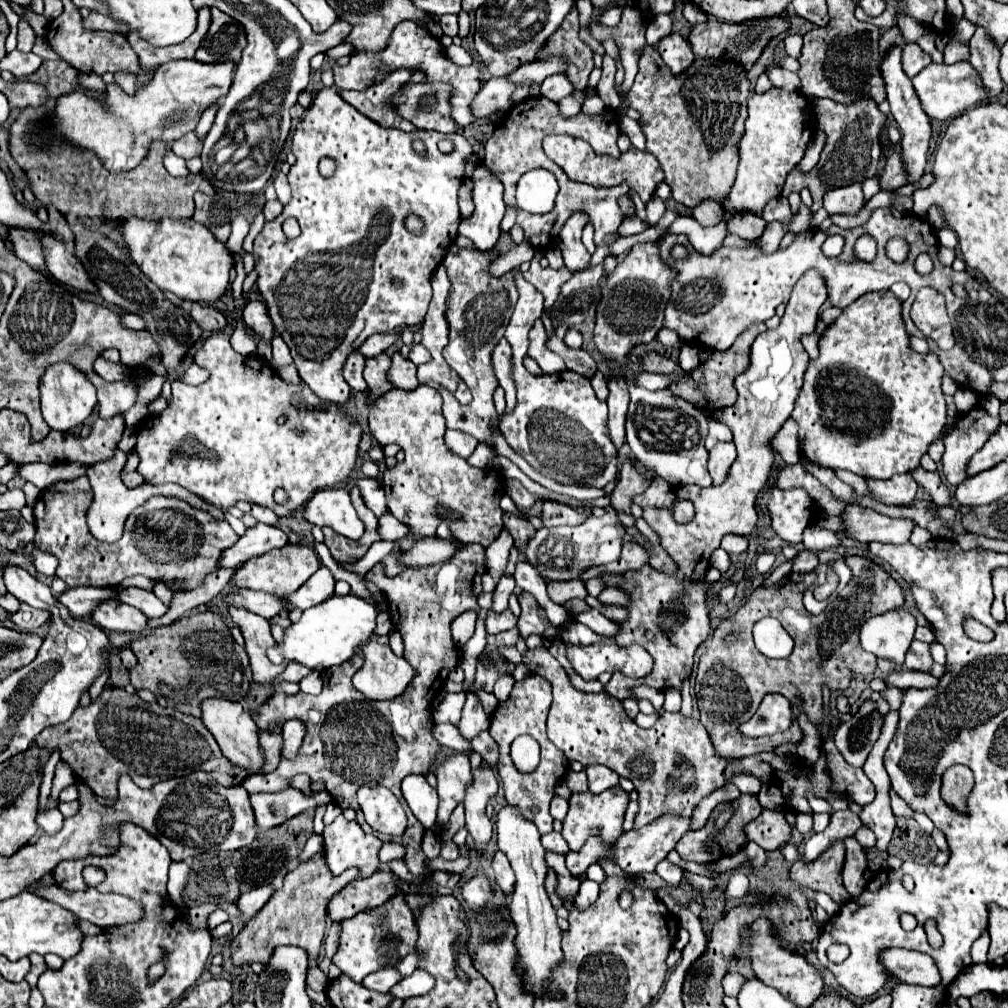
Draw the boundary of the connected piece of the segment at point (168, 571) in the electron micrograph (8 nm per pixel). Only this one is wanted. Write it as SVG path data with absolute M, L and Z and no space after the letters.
M80 476L72 482L58 482L50 488L40 492L36 506L34 506L34 516L36 516L36 524L38 524L36 536L44 536L44 540L48 542L48 550L52 554L56 554L56 558L60 560L56 576L62 578L68 586L84 584L84 586L104 588L104 586L114 586L114 584L122 582L124 578L142 574L142 576L158 580L158 582L174 582L174 580L182 578L182 580L186 580L184 582L186 590L192 590L204 580L204 576L208 572L212 572L216 568L216 560L218 560L220 552L224 548L234 546L234 542L238 540L236 532L230 528L230 524L226 520L214 520L204 514L198 516L198 520L200 520L198 528L192 526L194 520L190 520L190 516L188 516L188 520L184 520L186 526L180 526L178 524L178 500L154 496L144 506L140 506L134 514L130 514L128 524L126 524L126 534L116 544L100 542L90 534L88 524L86 524L86 508L90 508L90 492L92 492L88 478Z

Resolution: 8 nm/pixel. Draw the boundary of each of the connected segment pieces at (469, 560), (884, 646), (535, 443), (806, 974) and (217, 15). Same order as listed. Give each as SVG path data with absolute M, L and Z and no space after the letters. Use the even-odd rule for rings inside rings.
M460 542L460 550L444 564L448 564L448 570L442 570L444 564L432 564L432 566L416 566L416 568L408 568L402 570L396 578L388 578L384 574L384 570L380 570L380 564L376 564L368 574L366 580L370 580L372 584L376 584L390 608L390 620L394 624L394 628L402 634L404 640L404 658L408 660L408 664L416 670L416 678L412 678L412 682L408 684L406 692L402 696L398 696L392 702L372 702L366 700L354 686L352 686L353 675L363 665L363 659L355 654L350 662L345 662L344 666L338 668L328 668L324 672L324 687L322 692L317 696L306 695L304 692L289 695L284 692L276 692L258 712L256 712L256 724L260 730L266 732L276 732L278 728L282 728L284 722L288 722L288 718L300 718L300 722L304 722L306 726L306 738L302 742L302 750L298 754L296 760L280 760L278 770L272 774L260 774L260 776L248 776L242 786L248 792L280 792L286 788L292 788L292 778L296 774L308 774L312 782L324 782L326 790L332 794L334 802L346 810L346 808L356 808L358 810L358 802L356 802L356 790L364 784L380 784L390 788L398 800L402 802L406 814L408 814L408 828L400 838L392 838L392 842L402 844L406 854L400 860L390 860L388 868L406 882L416 882L416 884L424 884L426 880L432 878L432 870L428 868L428 860L426 854L422 852L422 836L424 836L424 826L420 826L420 822L416 822L412 810L408 810L408 804L402 798L400 792L400 782L410 776L410 774L428 774L430 766L434 764L438 752L442 750L442 744L432 736L432 728L434 728L434 720L432 720L432 702L440 690L440 686L444 684L444 680L448 678L448 672L458 664L460 660L460 652L458 646L452 638L450 626L454 622L454 618L458 618L462 612L466 610L478 610L478 594L482 592L482 576L486 572L486 558L484 554L466 554L466 546L468 544L476 544L476 542ZM394 706L402 706L400 712L406 712L406 718L402 720L400 716L392 716L396 712Z
M906 608L888 610L870 618L860 630L860 644L866 652L904 664L904 654L914 640L916 618Z
M514 270L514 278L520 300L508 324L506 338L514 354L512 378L518 388L518 404L512 414L500 418L500 430L514 452L518 452L534 468L544 466L542 472L550 472L558 483L604 488L608 482L616 480L618 472L616 448L610 442L606 428L606 402L600 402L596 398L590 380L580 374L564 370L558 374L532 376L524 368L523 359L529 346L528 330L544 312L544 296L522 278L520 270Z
M758 920L752 926L752 968L756 978L760 978L766 986L772 986L784 994L790 1002L796 1002L796 1006L810 1006L822 992L824 988L824 978L820 972L806 962L806 958L792 954L790 950L782 948L778 940L772 934L772 926L768 920Z
M212 10L212 24L196 50L200 62L240 62L240 54L246 46L244 26L222 10Z

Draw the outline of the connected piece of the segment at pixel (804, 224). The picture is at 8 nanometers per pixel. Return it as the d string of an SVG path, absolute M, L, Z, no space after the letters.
M801 203L800 209L796 218L794 218L794 224L792 224L792 232L802 232L802 230L808 230L810 226L808 226L808 222L810 222L810 208L805 206L804 203Z

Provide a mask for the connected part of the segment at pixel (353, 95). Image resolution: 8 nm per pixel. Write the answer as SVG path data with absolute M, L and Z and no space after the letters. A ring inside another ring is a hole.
M399 69L386 77L386 80L378 86L372 86L368 90L362 92L354 92L354 90L338 90L338 94L352 104L358 112L362 112L364 116L372 118L374 122L382 124L382 126L392 126L392 128L400 128L404 132L414 132L418 130L416 126L412 126L412 122L400 118L394 114L390 102L390 94L400 86L405 84L414 74L414 69Z

